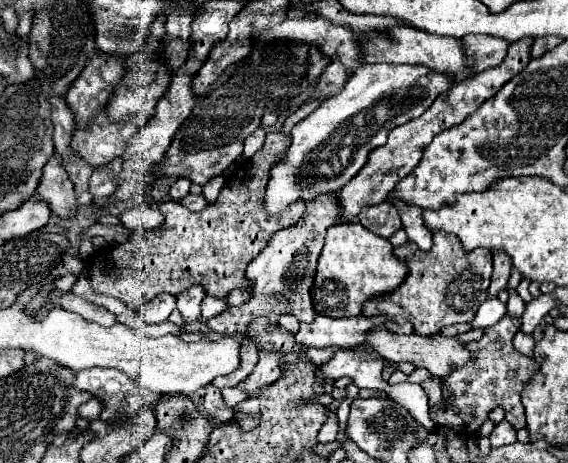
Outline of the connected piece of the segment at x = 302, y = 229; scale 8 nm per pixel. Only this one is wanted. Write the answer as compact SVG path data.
M326 195L326 199L314 199L314 203L306 205L306 213L300 221L282 233L274 233L270 245L248 265L246 279L250 283L250 301L240 307L228 307L220 315L206 321L208 329L216 335L224 337L238 337L248 333L248 325L260 317L268 319L270 323L278 323L282 315L294 315L298 321L314 321L316 309L312 303L312 283L316 275L318 257L324 245L324 233L330 225L340 221L340 209L334 195Z

